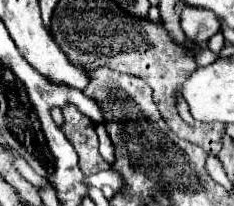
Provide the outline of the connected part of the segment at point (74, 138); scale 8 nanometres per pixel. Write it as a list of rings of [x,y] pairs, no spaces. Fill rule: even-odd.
[[[66,103],[62,107],[64,113],[64,125],[60,127],[68,141],[76,147],[76,153],[80,157],[80,169],[84,175],[94,175],[98,171],[108,169],[110,165],[100,159],[98,153],[98,141],[96,141],[96,125],[92,119],[82,115],[72,103]]]

